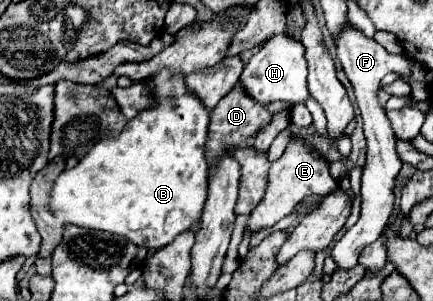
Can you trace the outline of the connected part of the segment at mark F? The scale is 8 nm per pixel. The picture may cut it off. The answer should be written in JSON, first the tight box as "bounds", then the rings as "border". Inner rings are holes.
{"bounds":[333,26,410,268],"border":[[[353,26],[347,28],[347,32],[343,32],[339,36],[337,42],[337,56],[343,64],[343,70],[355,90],[355,100],[363,118],[363,132],[365,132],[365,140],[367,140],[367,160],[365,160],[365,168],[363,168],[363,178],[361,178],[361,216],[357,220],[357,224],[353,228],[349,228],[333,246],[333,258],[339,264],[339,268],[353,268],[357,264],[359,252],[375,242],[379,238],[379,234],[383,232],[385,224],[391,220],[393,210],[395,210],[395,178],[403,166],[397,150],[395,150],[395,134],[391,128],[389,118],[385,116],[385,108],[379,106],[377,100],[377,90],[379,84],[383,80],[383,76],[389,73],[398,73],[406,76],[410,74],[409,62],[403,56],[393,56],[389,54],[383,46],[379,46],[375,40],[369,40],[367,36],[363,36],[359,30],[355,30]]]}

